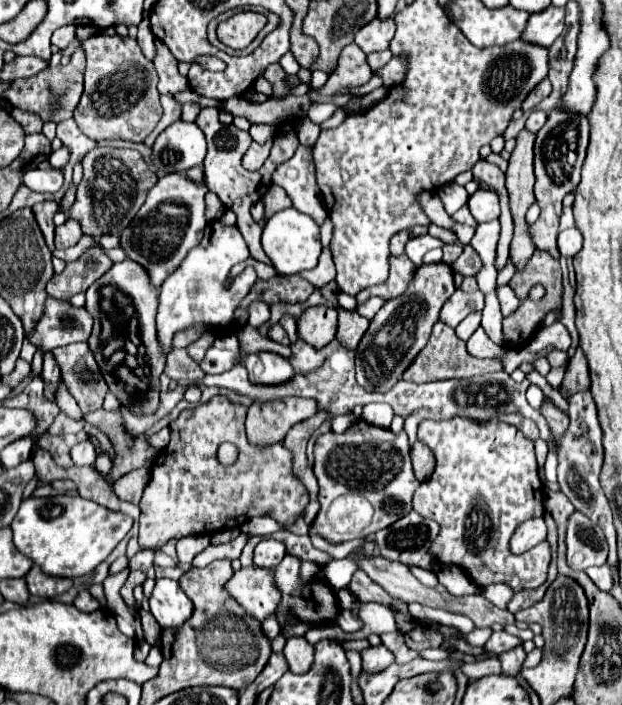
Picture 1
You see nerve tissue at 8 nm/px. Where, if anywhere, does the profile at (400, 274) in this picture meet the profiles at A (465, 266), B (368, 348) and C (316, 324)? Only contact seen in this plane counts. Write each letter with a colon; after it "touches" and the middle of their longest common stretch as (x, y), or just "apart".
A: apart
B: touches (406, 287)
C: apart

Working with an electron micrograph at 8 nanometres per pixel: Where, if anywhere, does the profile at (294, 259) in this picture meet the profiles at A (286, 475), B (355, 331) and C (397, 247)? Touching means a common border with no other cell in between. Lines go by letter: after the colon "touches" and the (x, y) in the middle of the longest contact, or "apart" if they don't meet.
A: apart
B: apart
C: apart

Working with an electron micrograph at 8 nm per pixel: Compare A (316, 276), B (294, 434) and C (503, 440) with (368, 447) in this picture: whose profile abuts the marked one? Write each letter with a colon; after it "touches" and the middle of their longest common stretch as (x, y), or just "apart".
A: apart
B: touches (317, 495)
C: touches (413, 495)

